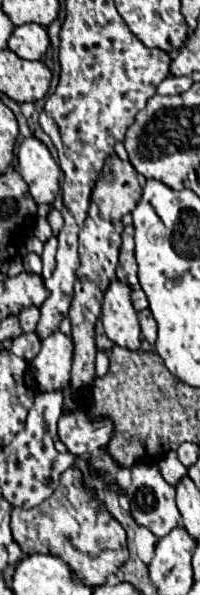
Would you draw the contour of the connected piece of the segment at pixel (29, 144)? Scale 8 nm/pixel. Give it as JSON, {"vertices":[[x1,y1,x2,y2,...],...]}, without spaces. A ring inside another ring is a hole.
{"vertices":[[30,136,20,144,18,172,30,186,36,204,52,204,60,190,60,166,54,162,46,144]]}

